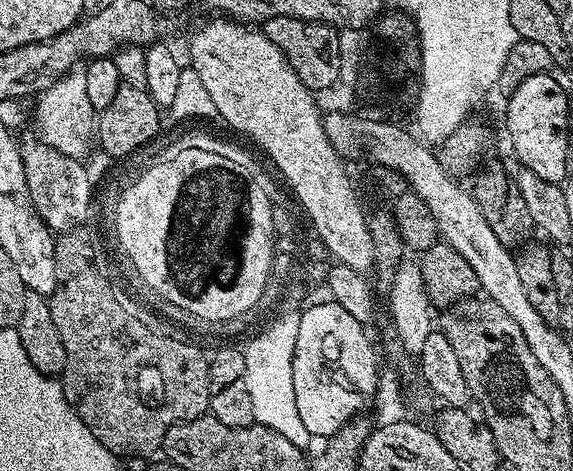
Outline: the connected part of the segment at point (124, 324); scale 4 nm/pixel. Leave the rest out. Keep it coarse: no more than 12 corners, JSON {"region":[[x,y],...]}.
{"region":[[84,231],[48,304],[68,403],[115,455],[210,413],[210,362],[116,303]]}

